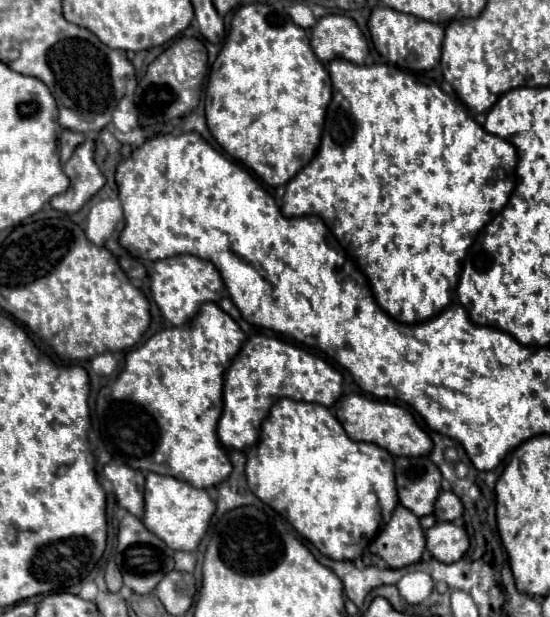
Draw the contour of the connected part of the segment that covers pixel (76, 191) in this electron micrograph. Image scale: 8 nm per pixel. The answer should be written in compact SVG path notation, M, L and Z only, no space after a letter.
M86 139L82 145L76 147L74 155L64 165L64 173L70 179L70 187L64 195L52 197L50 205L62 213L76 213L106 183L106 177L102 175L102 171L94 161L92 139Z

